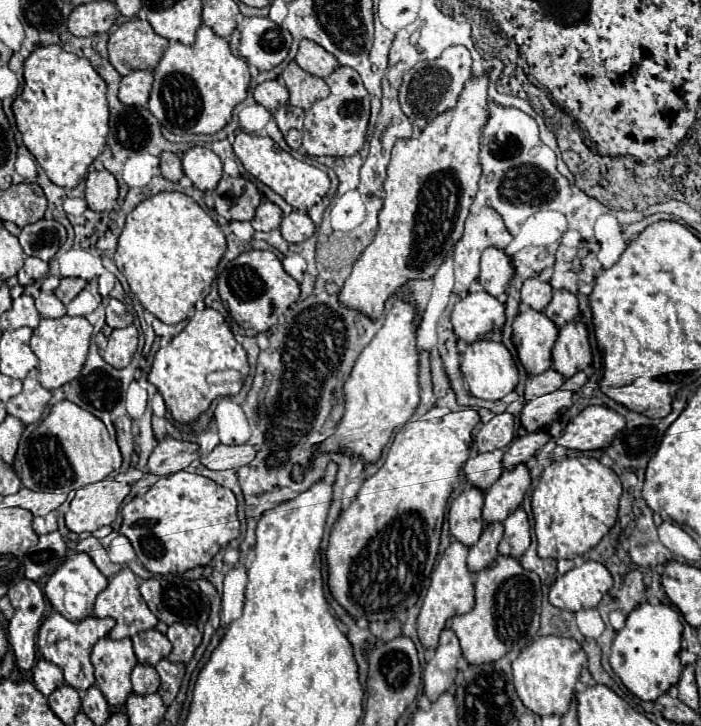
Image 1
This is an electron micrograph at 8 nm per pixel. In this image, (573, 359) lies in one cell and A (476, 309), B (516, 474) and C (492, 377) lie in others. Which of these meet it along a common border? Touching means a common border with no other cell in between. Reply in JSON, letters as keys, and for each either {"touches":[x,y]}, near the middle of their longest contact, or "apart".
{"A":"apart","B":"apart","C":"apart"}

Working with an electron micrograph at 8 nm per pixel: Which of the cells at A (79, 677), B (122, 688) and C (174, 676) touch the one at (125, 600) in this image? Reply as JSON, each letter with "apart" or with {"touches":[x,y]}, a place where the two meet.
{"A":{"touches":[106,617]},"B":{"touches":[119,638]},"C":"apart"}

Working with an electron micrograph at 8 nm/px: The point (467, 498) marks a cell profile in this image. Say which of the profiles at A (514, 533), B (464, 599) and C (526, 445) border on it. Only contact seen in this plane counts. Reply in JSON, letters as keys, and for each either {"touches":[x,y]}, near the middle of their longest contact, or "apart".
{"A":"apart","B":{"touches":[462,543]},"C":"apart"}

